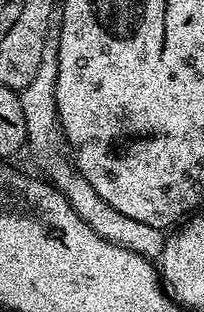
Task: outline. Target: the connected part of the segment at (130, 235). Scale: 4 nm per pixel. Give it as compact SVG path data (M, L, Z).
M46 50L41 54L39 68L35 71L35 76L28 83L27 87L19 91L20 106L23 110L26 148L35 164L39 165L47 174L46 178L50 184L56 186L58 190L72 205L85 223L92 227L95 232L108 241L115 242L126 249L131 249L137 254L142 254L150 259L160 258L162 249L165 246L167 237L164 230L157 227L150 227L147 223L140 223L139 220L130 219L127 215L122 215L119 211L111 207L96 194L91 183L87 182L76 166L63 157L59 150L55 149L57 137L59 141L59 122L57 120L57 100L55 91L57 90L58 79L58 59L51 56Z

